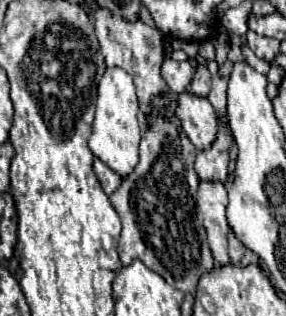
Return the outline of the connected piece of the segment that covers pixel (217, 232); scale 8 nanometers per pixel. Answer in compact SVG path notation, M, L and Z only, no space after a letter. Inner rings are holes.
M200 181L196 193L198 209L204 217L204 227L208 233L208 243L216 263L226 265L228 259L228 221L226 221L226 187L220 181Z

